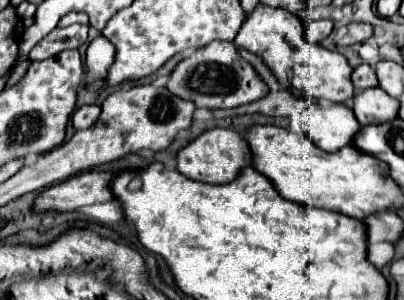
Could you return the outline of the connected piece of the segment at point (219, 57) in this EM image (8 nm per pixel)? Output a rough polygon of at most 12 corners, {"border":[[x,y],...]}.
{"border":[[229,41],[183,59],[167,89],[197,107],[233,109],[267,95]]}

